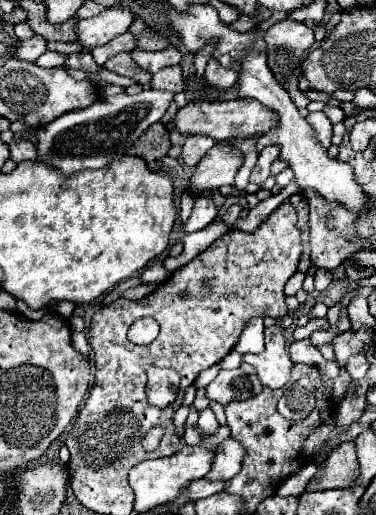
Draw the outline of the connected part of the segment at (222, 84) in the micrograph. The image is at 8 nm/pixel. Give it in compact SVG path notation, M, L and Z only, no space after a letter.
M212 58L206 66L204 78L208 80L210 86L216 86L220 90L226 90L230 86L234 86L234 82L238 80L238 72L240 72L240 64L232 64L232 66L222 66L218 64L216 58Z

